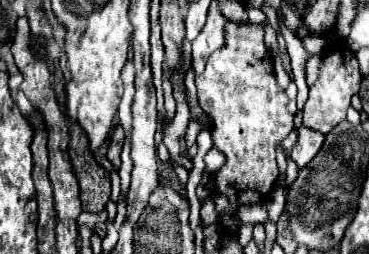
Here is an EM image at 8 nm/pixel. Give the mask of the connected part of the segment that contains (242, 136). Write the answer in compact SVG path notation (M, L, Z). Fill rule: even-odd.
M227 21L227 33L225 33L225 45L217 49L209 59L201 75L195 77L197 85L197 101L201 109L211 117L213 121L213 145L227 157L225 165L215 173L215 189L223 193L229 199L229 211L221 217L223 227L231 233L237 231L241 225L237 219L237 209L241 205L249 203L263 203L265 195L259 193L259 177L279 177L277 171L277 159L275 151L279 143L291 133L293 129L293 113L287 111L287 95L277 85L275 73L273 73L273 59L269 51L263 45L263 29L259 25L237 25L233 21Z

